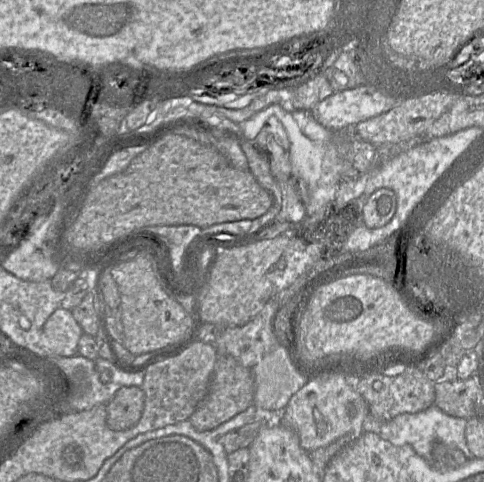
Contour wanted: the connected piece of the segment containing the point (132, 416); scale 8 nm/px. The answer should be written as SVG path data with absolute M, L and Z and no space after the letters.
M138 386L121 387L106 404L106 423L114 431L133 427L144 410L145 393Z

